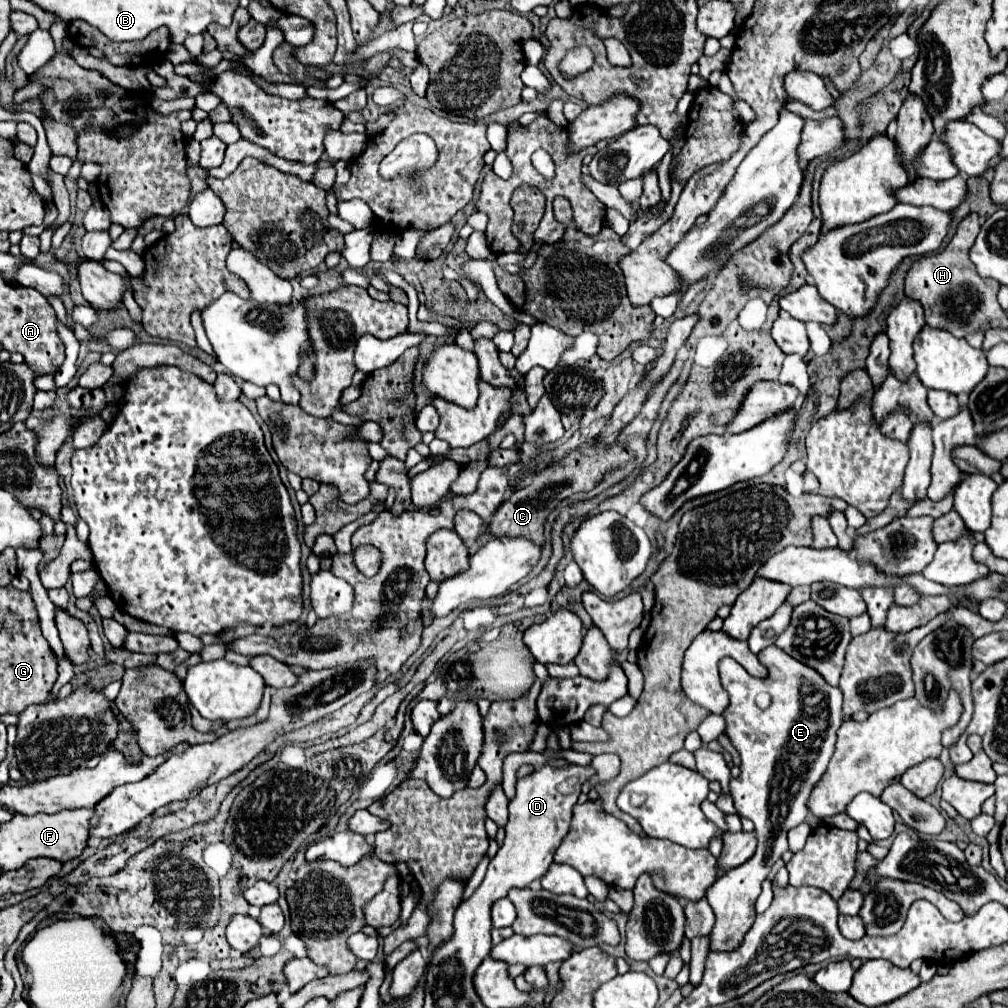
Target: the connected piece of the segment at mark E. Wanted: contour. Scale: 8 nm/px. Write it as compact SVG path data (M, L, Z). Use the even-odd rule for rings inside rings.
M777 645L765 647L757 657L767 667L765 679L751 677L731 657L719 661L721 685L731 699L723 713L725 735L741 755L741 773L737 779L731 779L729 789L739 817L747 817L755 823L757 849L753 859L723 873L707 891L707 901L717 915L711 931L713 951L735 949L753 925L755 899L761 893L761 883L767 879L775 861L789 849L789 829L807 819L807 797L827 769L835 749L835 733L843 719L841 689L829 685L823 675L793 659ZM763 691L771 695L771 705L765 709L755 701ZM815 693L819 693L819 705L809 707L805 699Z

